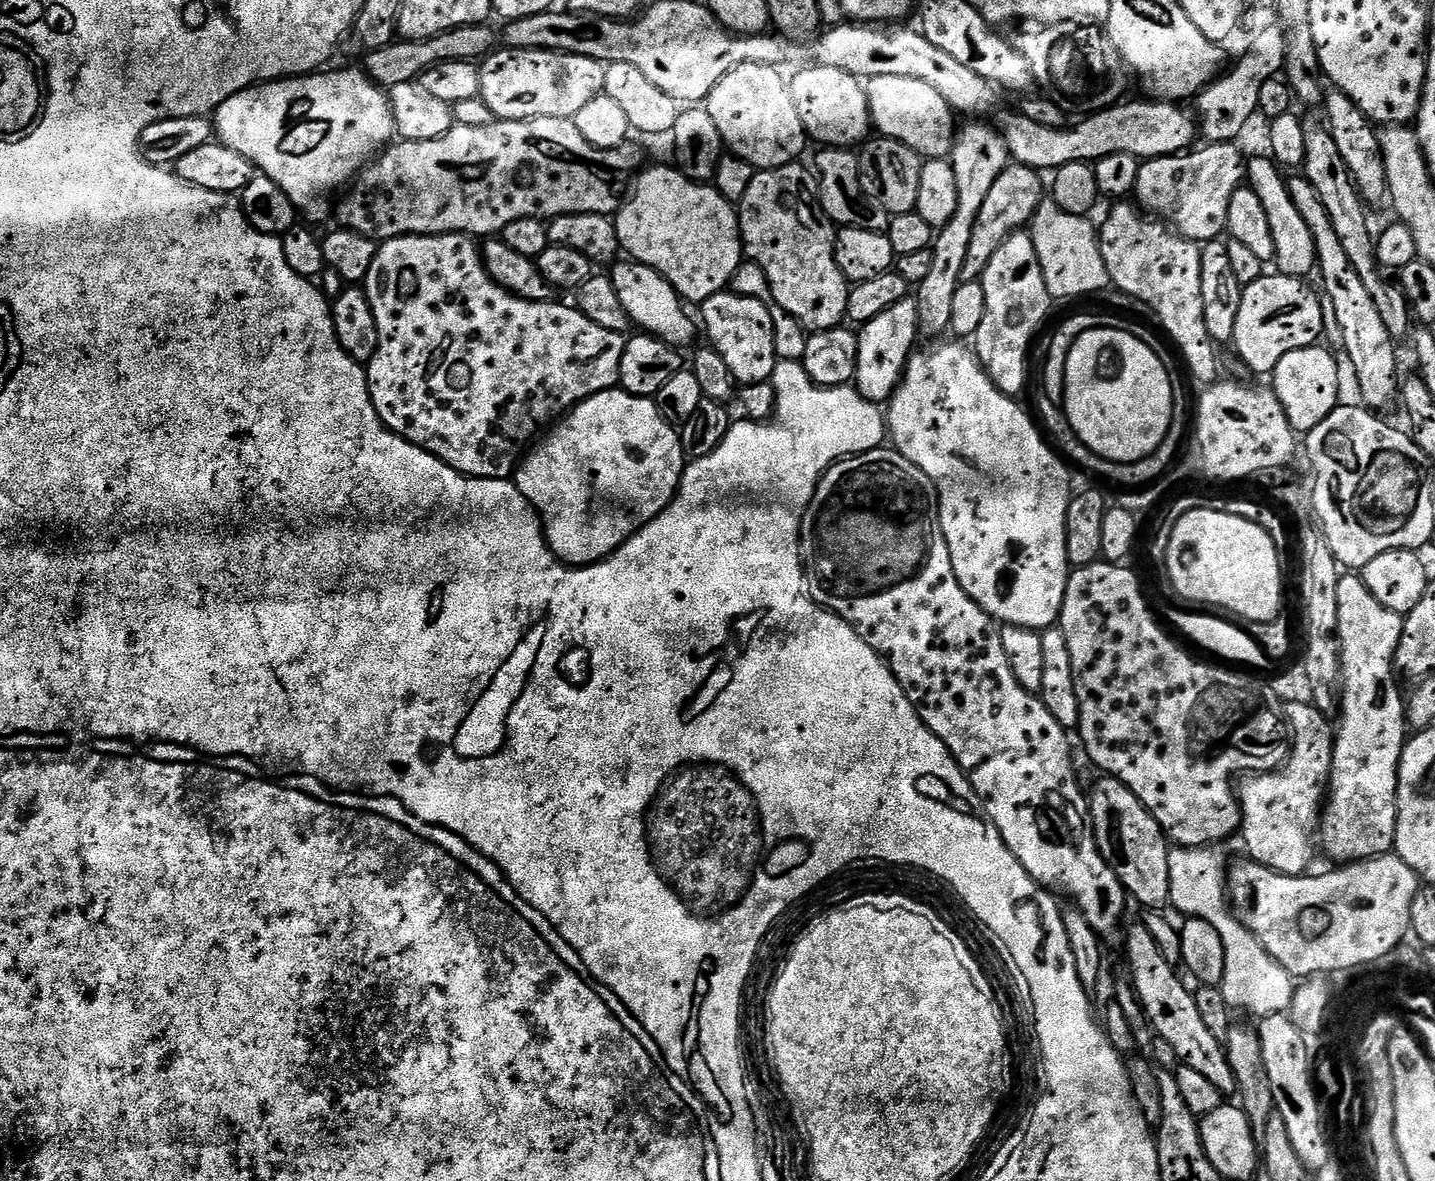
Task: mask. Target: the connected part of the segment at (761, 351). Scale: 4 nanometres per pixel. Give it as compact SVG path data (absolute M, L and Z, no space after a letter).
M725 290L705 300L699 305L698 312L704 315L704 328L708 331L707 343L722 356L729 367L729 374L737 385L771 381L778 363L776 339L770 310L766 310L762 302Z

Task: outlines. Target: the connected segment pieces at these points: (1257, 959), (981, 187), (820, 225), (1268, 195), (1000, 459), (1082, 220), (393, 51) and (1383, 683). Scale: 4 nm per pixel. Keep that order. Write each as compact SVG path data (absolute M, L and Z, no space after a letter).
M1173 847L1170 858L1169 901L1185 917L1204 919L1216 930L1223 940L1225 948L1225 974L1221 989L1230 1009L1240 1008L1263 1018L1274 1013L1291 1009L1296 989L1294 978L1275 960L1271 951L1258 942L1254 932L1241 923L1231 910L1227 899L1226 863L1209 847L1185 848Z
M968 122L955 133L950 159L954 178L958 182L958 210L954 210L954 218L946 222L944 228L935 233L931 250L930 274L922 278L915 289L914 299L918 306L920 331L926 337L936 336L939 332L951 329L950 313L954 303L954 290L958 290L962 266L966 262L966 254L970 250L970 237L974 234L974 222L978 222L978 214L982 210L982 202L986 202L986 194L990 194L990 186L1002 174L1002 170L1010 163L1008 141L988 122Z
M803 163L787 164L781 168L765 168L757 171L754 182L750 182L750 190L746 190L746 194L740 200L738 205L738 219L740 222L740 238L742 241L742 252L747 259L753 260L758 267L766 274L766 278L770 282L770 290L774 294L774 302L778 302L778 306L782 306L782 310L786 310L786 314L790 314L799 322L809 333L821 332L822 330L830 330L831 328L841 327L842 321L848 314L848 290L849 281L845 280L842 270L836 261L836 233L832 219L824 212L824 207L820 205L819 179L811 167L803 168Z
M1267 155L1264 156L1256 156L1253 160L1251 157L1247 161L1246 180L1256 191L1258 198L1262 198L1266 218L1270 218L1270 234L1274 234L1274 250L1276 251L1275 271L1282 276L1308 278L1311 272L1313 275L1318 264L1314 234L1310 230L1310 226L1306 226L1302 214L1298 214L1298 206L1294 206L1294 202L1290 198L1285 177L1276 161Z
M940 344L932 353L920 351L913 351L908 357L908 367L904 369L900 385L896 387L891 400L886 404L886 428L890 433L890 440L893 440L891 443L895 451L902 453L907 460L914 462L914 466L922 470L922 474L926 474L926 478L936 489L936 498L940 502L942 534L946 534L946 542L950 546L950 562L954 566L954 574L962 590L966 590L966 594L970 594L970 598L974 598L974 602L978 602L978 606L982 606L982 610L986 610L986 614L990 614L993 620L1001 625L1013 624L1037 630L1051 628L1060 619L1070 575L1066 554L1066 516L1070 510L1074 488L1068 485L1068 472L1064 469L1065 461L1053 451L1047 439L1044 441L1040 437L1041 429L1038 424L1036 429L1035 422L1016 405L1017 401L1000 392L998 386L994 386L994 382L984 373L984 367L977 360L976 353L971 347Z
M1048 198L1032 215L1030 235L1034 250L1038 250L1038 262L1046 278L1046 290L1053 301L1072 300L1075 296L1092 296L1110 281L1106 262L1102 258L1100 237L1095 227L1088 228L1088 216L1075 216L1059 208L1056 201Z
M487 23L467 24L465 28L452 28L437 36L425 40L397 39L395 42L369 51L368 57L362 63L363 71L372 77L372 81L387 90L398 86L398 82L419 81L422 73L443 60L470 60L475 61L476 56L484 58L493 51L492 32Z
M1344 574L1339 577L1337 582L1337 628L1335 635L1338 637L1339 647L1340 647L1340 675L1342 677L1342 691L1339 694L1339 709L1338 709L1338 719L1340 718L1340 725L1337 723L1334 728L1334 743L1332 746L1332 779L1330 781L1330 787L1326 792L1326 803L1322 808L1322 819L1318 825L1318 840L1322 845L1322 852L1325 852L1332 860L1340 860L1341 865L1347 866L1358 860L1373 860L1375 856L1387 856L1396 847L1396 827L1398 826L1398 806L1396 805L1396 791L1398 790L1398 774L1400 773L1400 759L1404 753L1404 746L1406 743L1406 700L1402 695L1400 696L1400 688L1396 685L1396 680L1398 681L1397 673L1394 671L1394 665L1396 663L1396 651L1398 650L1398 642L1402 638L1402 630L1404 629L1404 616L1401 613L1395 612L1394 610L1386 610L1386 606L1382 606L1382 602L1378 602L1378 598L1374 598L1374 594L1370 594L1370 590L1366 585L1364 585L1363 579L1356 574Z

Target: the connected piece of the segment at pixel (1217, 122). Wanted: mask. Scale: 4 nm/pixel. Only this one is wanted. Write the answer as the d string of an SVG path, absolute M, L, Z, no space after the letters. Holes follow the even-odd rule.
M1283 31L1260 32L1252 40L1248 53L1237 62L1236 68L1229 67L1219 78L1212 81L1199 96L1195 97L1198 113L1198 128L1209 144L1227 144L1239 141L1244 127L1258 112L1258 93L1271 78L1284 71L1284 55L1288 38ZM1228 72L1228 73L1227 73ZM1200 111L1200 112L1199 112Z

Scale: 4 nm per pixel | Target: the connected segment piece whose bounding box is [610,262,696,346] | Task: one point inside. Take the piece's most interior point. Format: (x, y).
(651, 303)

